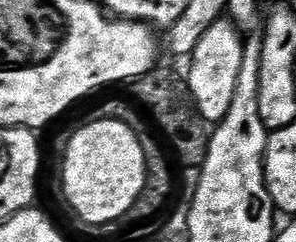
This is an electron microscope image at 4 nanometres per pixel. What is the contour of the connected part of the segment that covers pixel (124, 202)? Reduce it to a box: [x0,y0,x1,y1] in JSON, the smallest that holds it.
[62,119,146,225]

